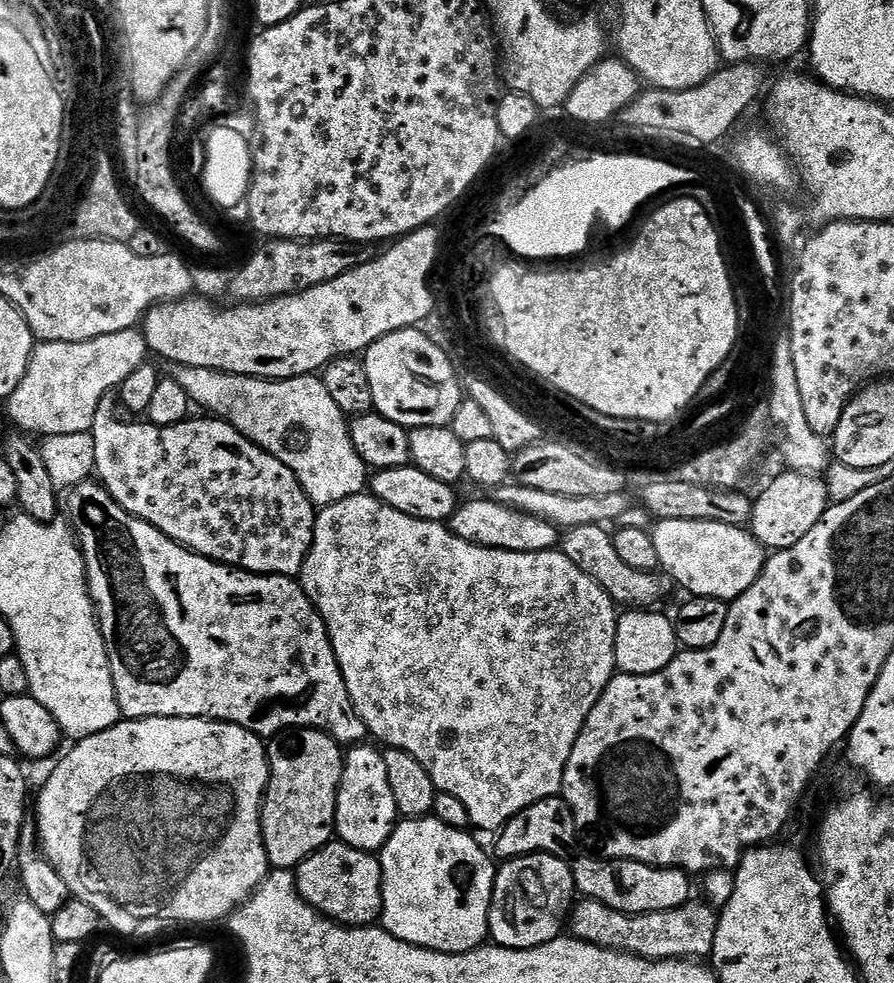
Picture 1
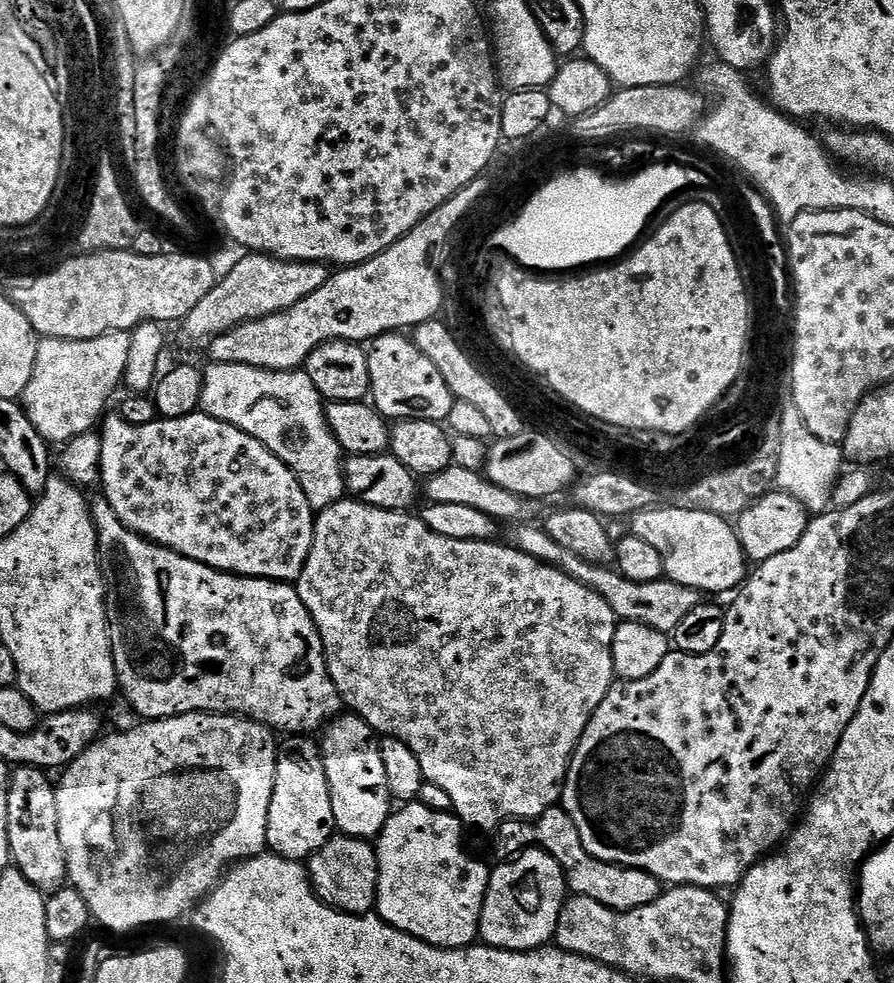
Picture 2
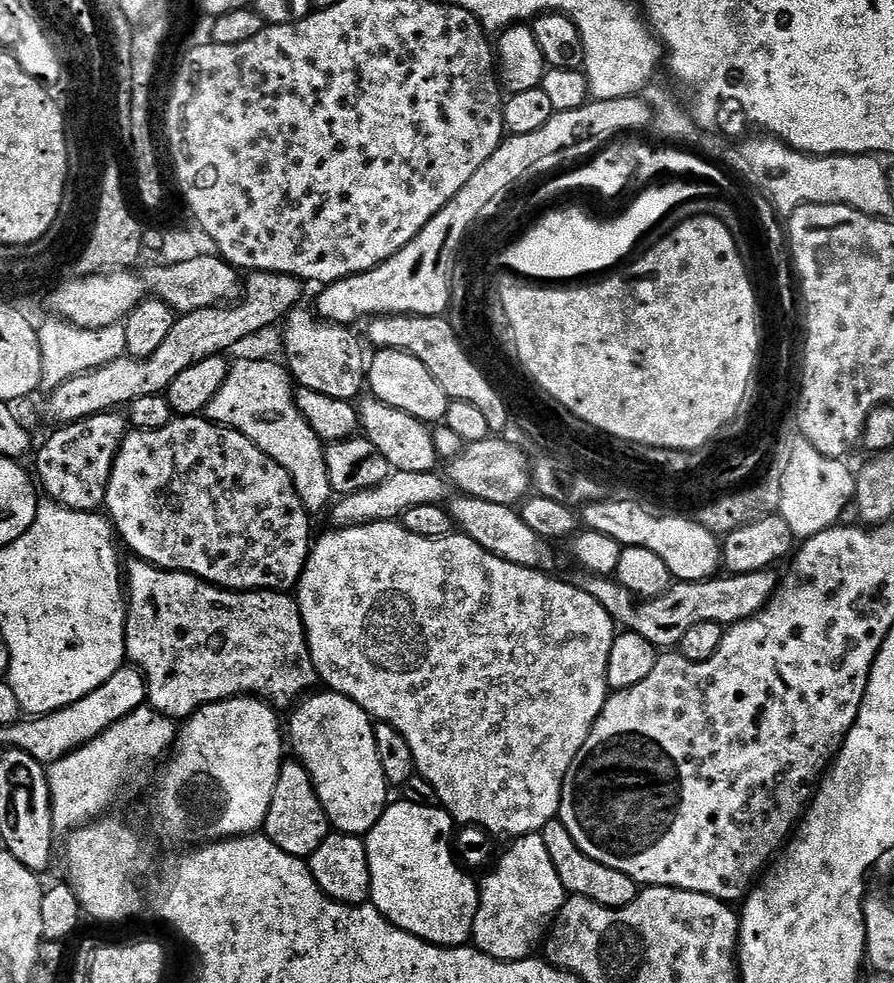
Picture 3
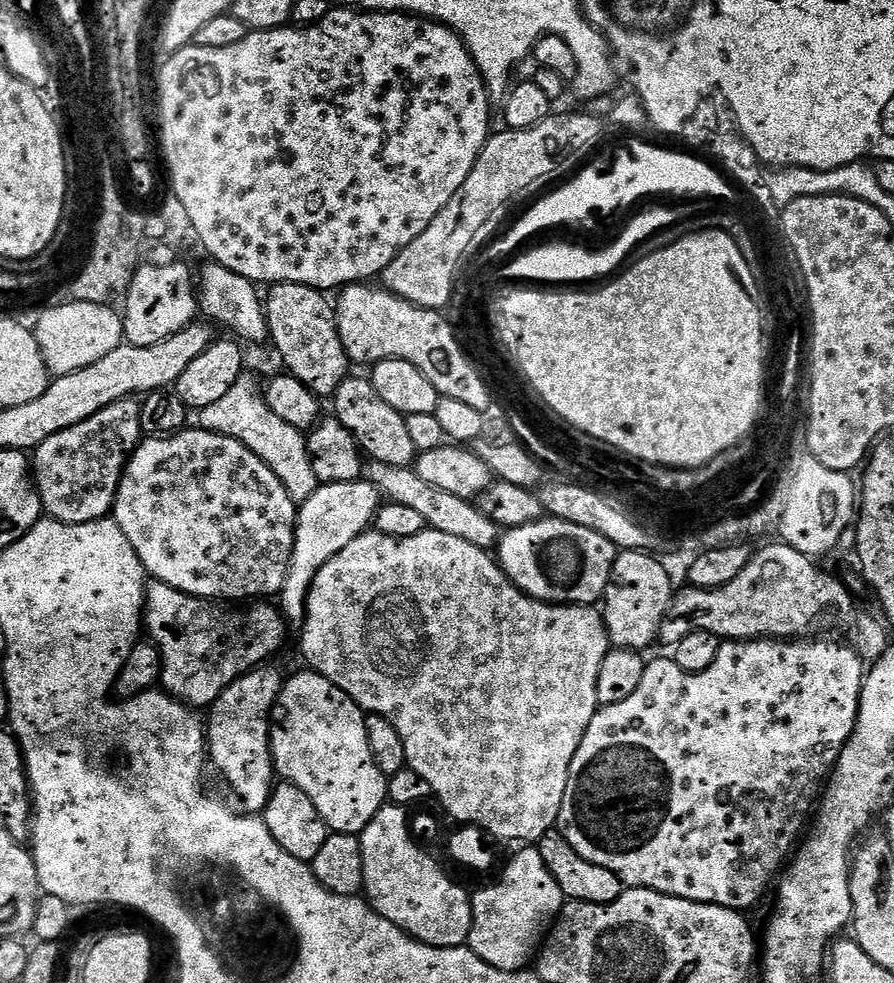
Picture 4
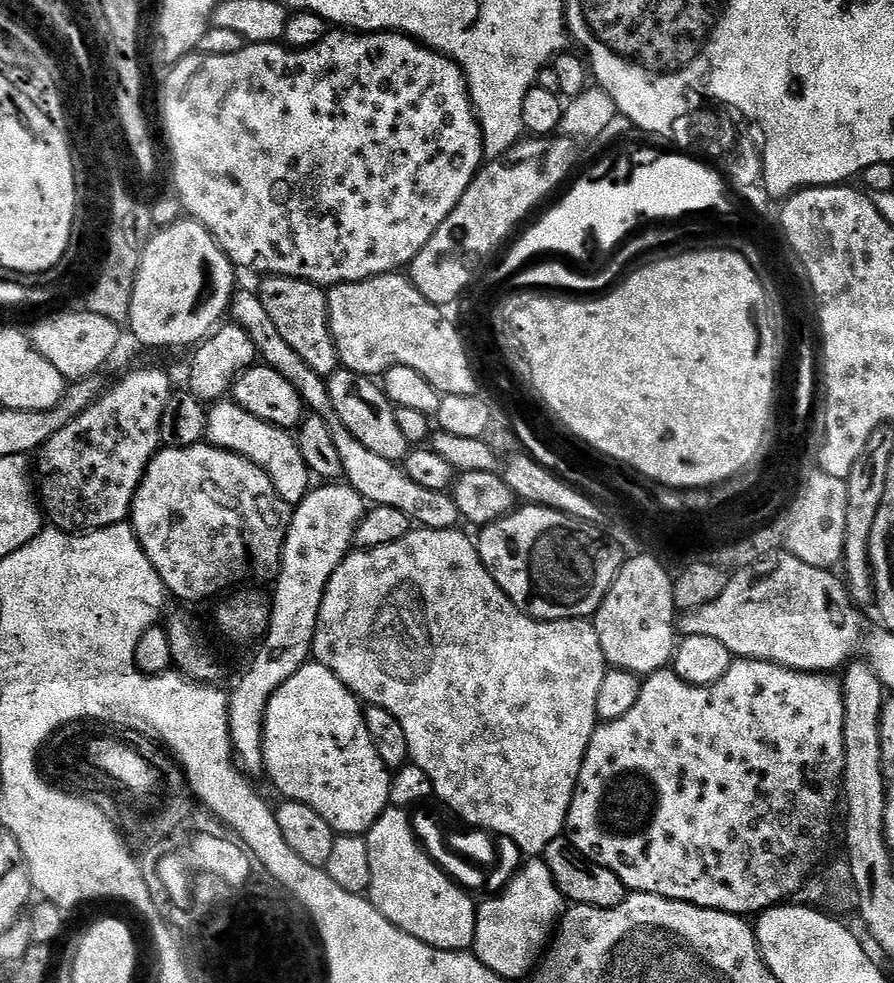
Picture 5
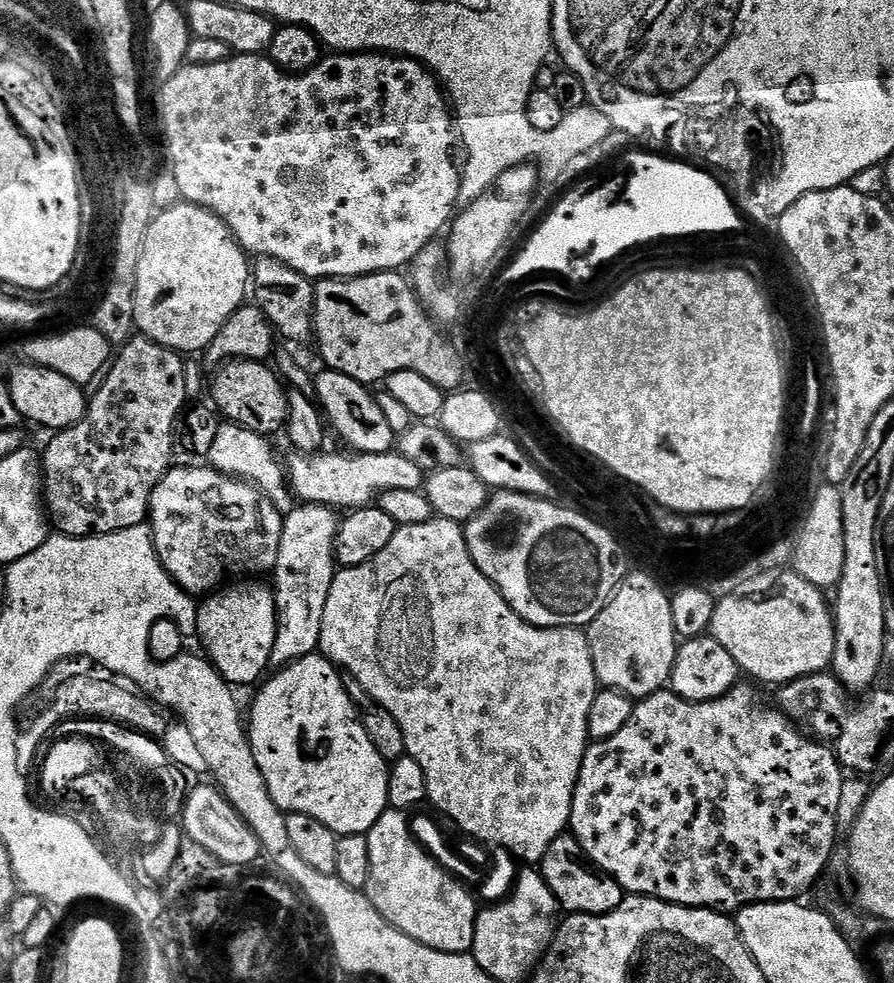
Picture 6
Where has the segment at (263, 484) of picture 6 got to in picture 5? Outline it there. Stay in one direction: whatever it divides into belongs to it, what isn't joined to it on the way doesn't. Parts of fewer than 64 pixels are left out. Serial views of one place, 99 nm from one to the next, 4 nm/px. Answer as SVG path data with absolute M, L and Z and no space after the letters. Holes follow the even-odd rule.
M231 398L213 403L207 409L207 417L207 443L254 462L254 466L261 468L270 482L274 482L274 490L290 506L301 504L305 500L313 487L314 477L309 472L306 458L302 458L291 431L254 418L254 414L242 410L242 406L238 406Z

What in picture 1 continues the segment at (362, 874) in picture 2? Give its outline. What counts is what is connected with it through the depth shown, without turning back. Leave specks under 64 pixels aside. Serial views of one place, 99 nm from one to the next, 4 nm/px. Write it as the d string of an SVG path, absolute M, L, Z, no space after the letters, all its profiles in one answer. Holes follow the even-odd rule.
M330 842L308 856L294 870L296 892L315 912L335 920L350 928L366 928L380 920L380 912L384 909L382 902L382 870L379 859L371 852L363 852L343 842Z

